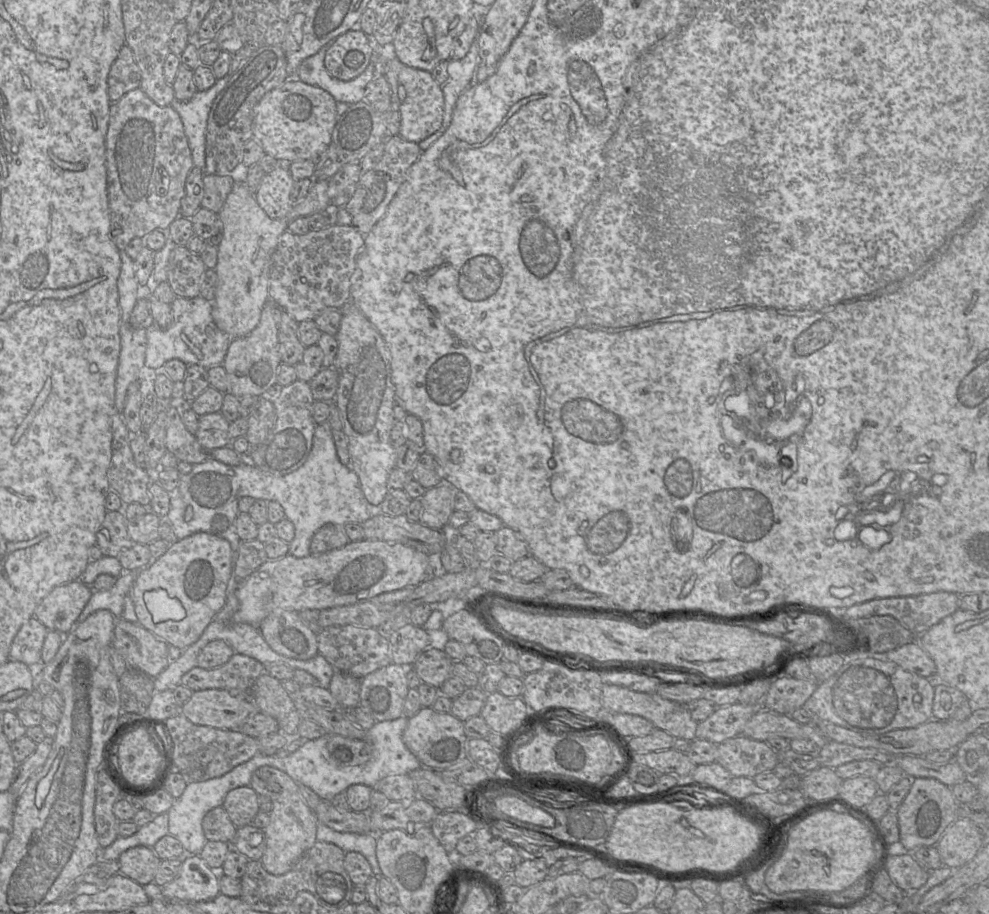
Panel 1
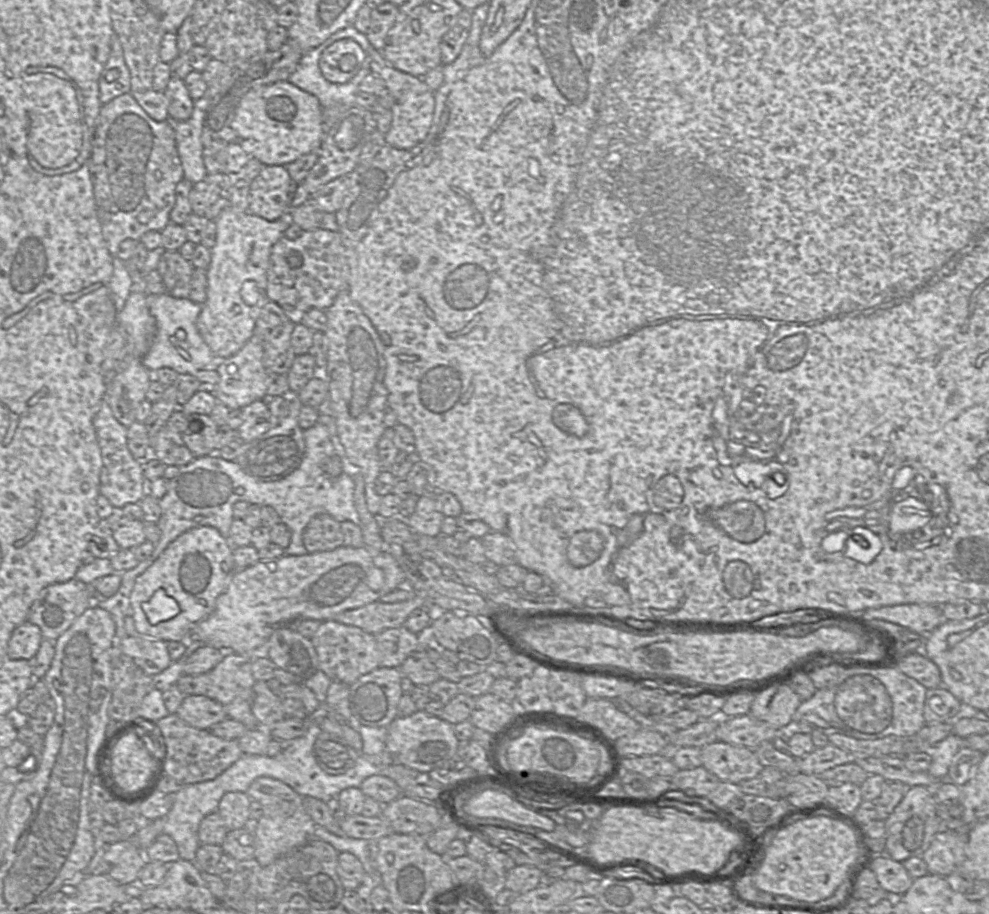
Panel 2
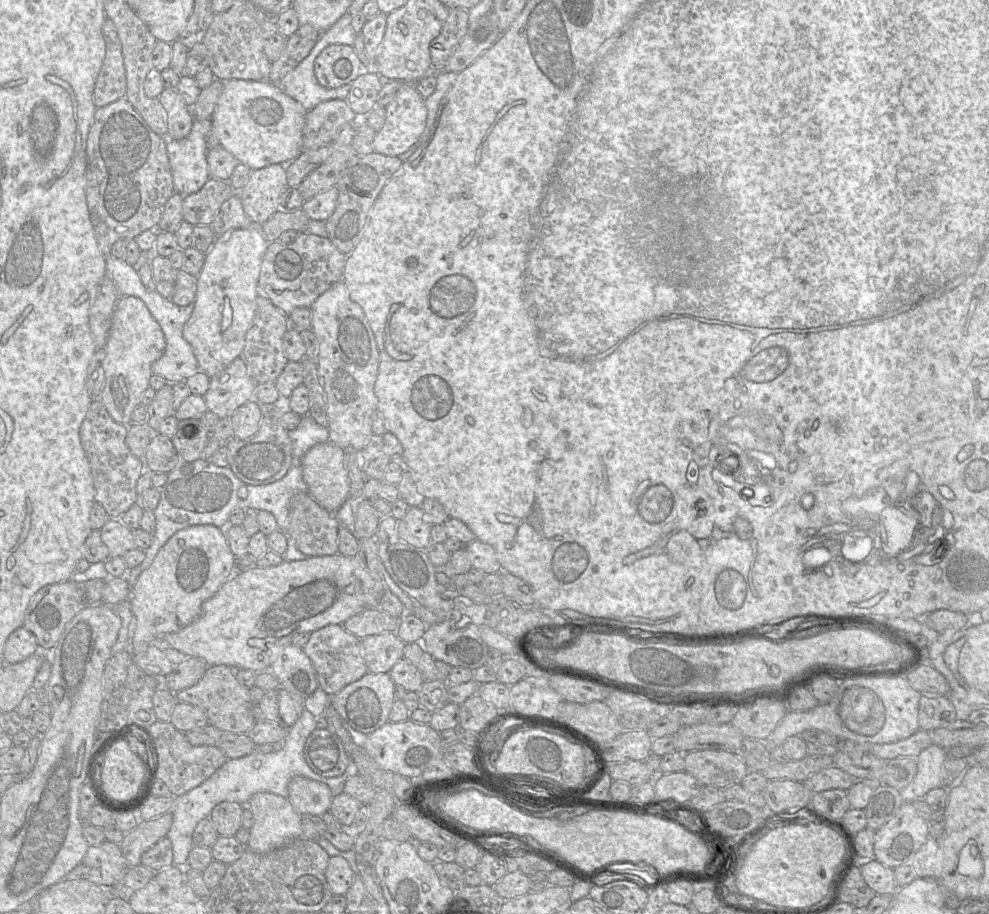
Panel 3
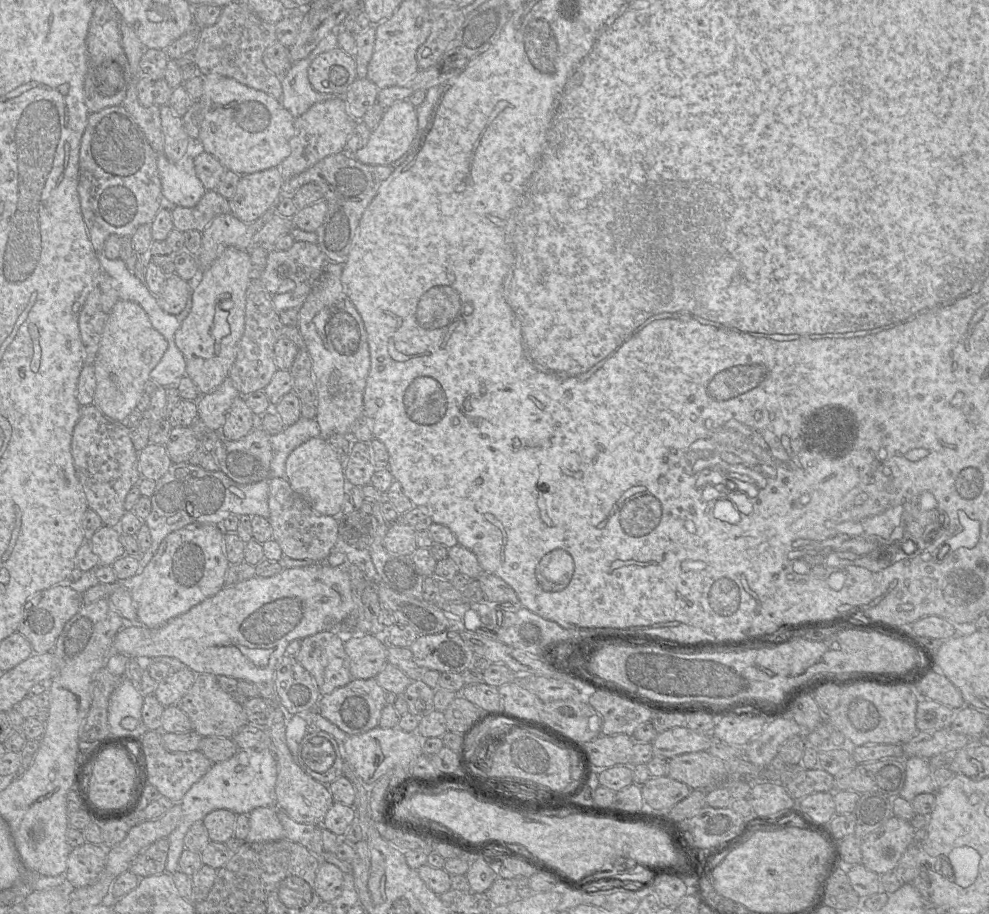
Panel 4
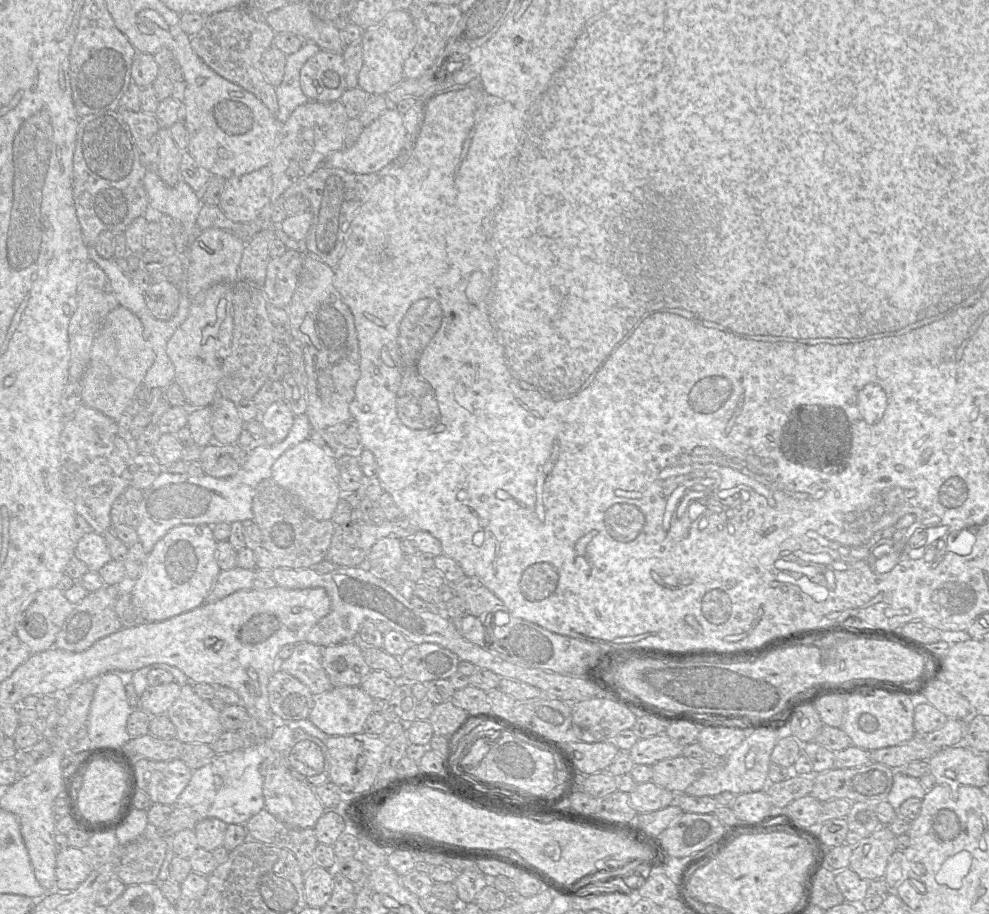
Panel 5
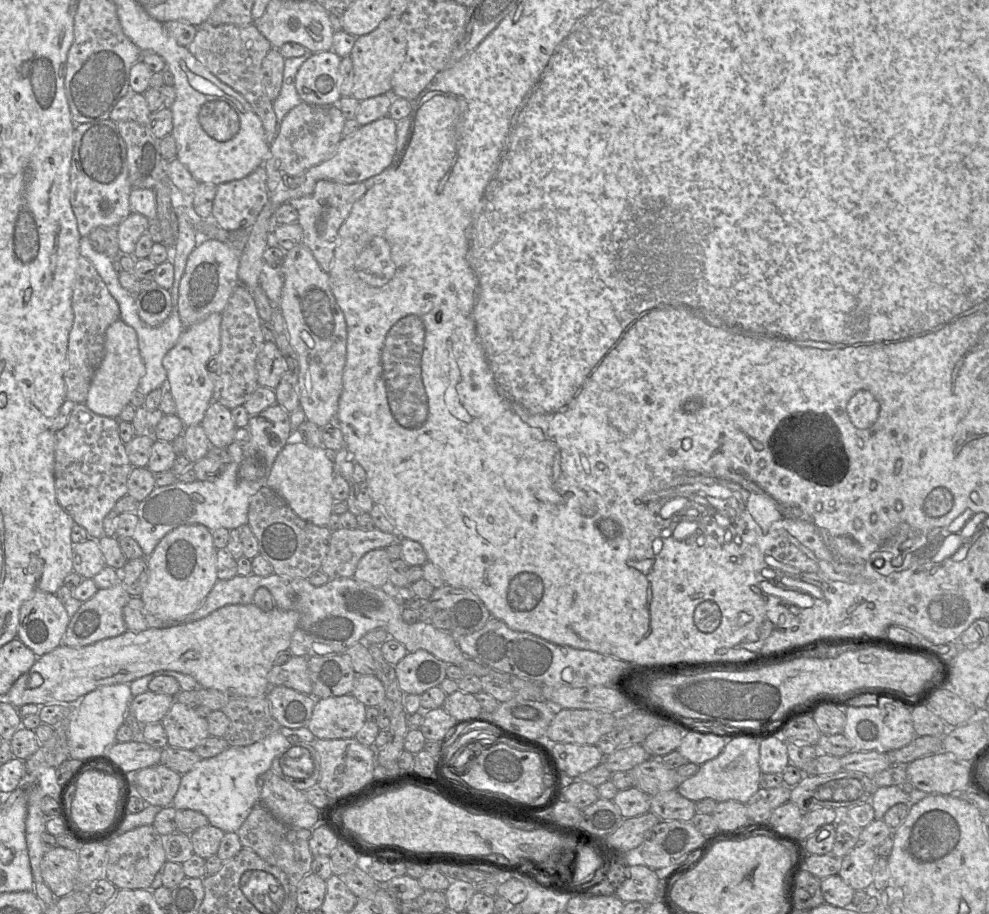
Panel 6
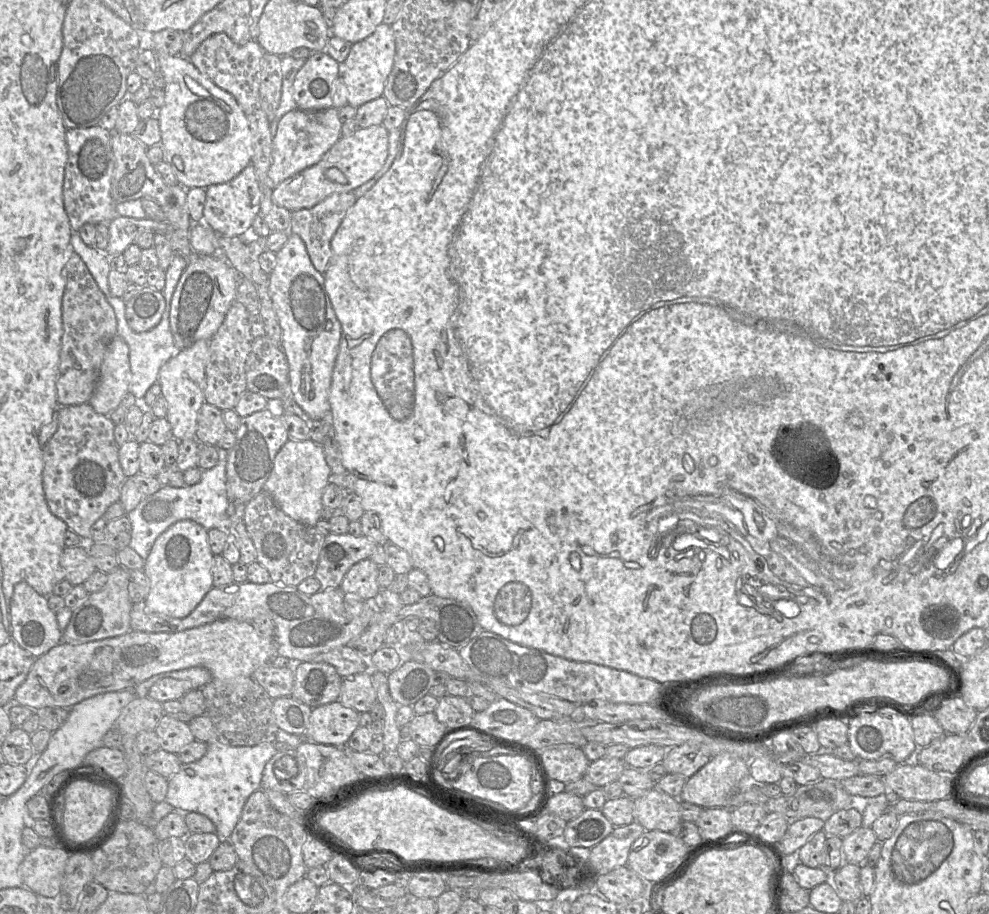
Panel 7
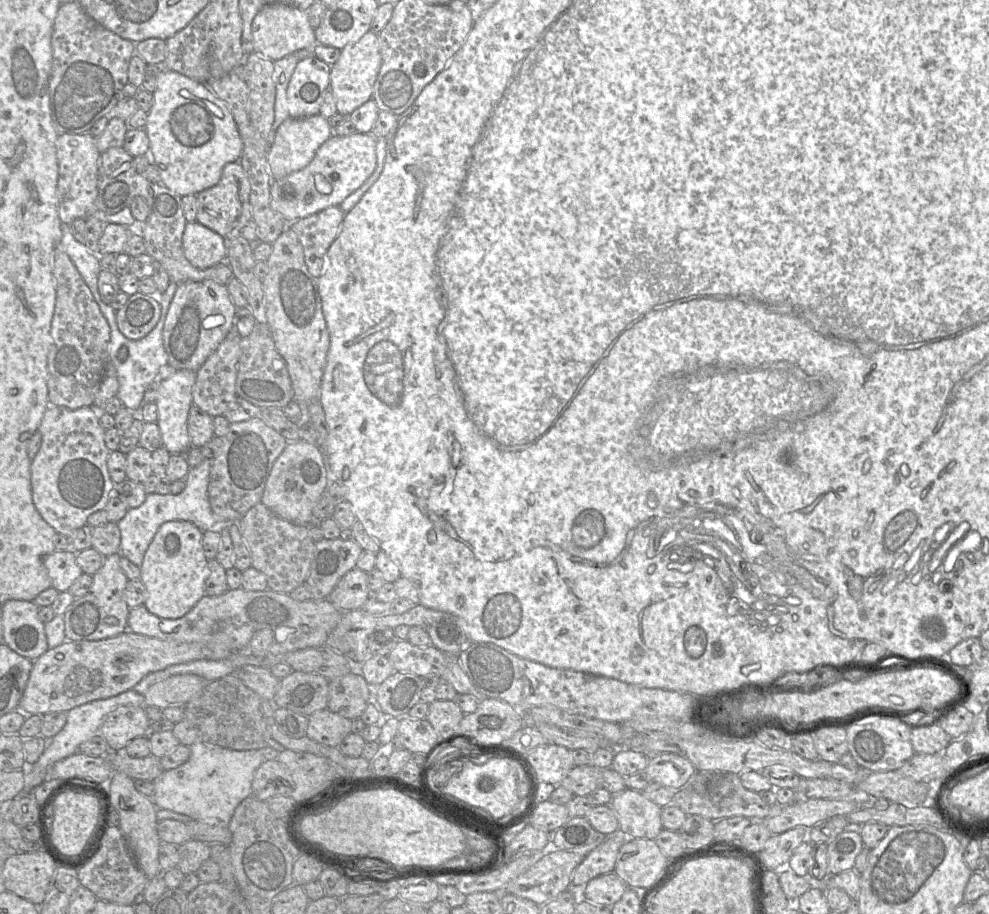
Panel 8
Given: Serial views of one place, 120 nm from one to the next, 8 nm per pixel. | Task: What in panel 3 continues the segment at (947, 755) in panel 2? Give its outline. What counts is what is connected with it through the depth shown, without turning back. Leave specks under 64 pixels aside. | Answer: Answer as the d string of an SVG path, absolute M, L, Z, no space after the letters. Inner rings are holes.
M936 744L923 749L917 759L917 772L910 783L916 798L923 798L925 794L936 787L941 787L941 768L947 758L947 750Z

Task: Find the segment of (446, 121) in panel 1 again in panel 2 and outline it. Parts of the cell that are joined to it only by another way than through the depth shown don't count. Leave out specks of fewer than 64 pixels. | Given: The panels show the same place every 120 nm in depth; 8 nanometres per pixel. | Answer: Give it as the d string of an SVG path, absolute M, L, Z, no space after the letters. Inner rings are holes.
M464 44L462 51L457 59L448 65L443 65L443 84L439 87L439 89L437 89L437 91L434 92L435 109L433 123L424 141L409 150L414 156L420 154L435 136L439 127L439 122L441 122L441 117L445 108L447 97L454 86L466 76L472 67L475 67L474 47L475 45Z

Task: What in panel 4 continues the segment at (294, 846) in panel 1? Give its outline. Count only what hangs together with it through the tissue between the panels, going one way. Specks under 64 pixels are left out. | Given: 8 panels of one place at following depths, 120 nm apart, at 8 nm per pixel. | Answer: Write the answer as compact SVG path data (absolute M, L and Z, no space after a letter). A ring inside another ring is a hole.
M258 807L249 813L250 831L245 842L258 843L284 838L284 829L275 807Z

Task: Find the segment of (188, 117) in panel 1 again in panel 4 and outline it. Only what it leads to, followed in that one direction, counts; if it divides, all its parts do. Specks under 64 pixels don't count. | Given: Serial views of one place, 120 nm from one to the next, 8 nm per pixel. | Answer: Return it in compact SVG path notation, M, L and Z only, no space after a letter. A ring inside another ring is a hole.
M159 153L158 169L165 202L172 207L194 207L206 192L196 175L194 157L189 154L172 163Z

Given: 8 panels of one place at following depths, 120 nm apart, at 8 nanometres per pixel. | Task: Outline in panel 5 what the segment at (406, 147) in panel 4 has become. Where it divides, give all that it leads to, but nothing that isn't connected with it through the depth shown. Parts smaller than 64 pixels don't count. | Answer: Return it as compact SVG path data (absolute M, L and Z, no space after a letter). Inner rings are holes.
M389 105L389 108L373 123L363 128L355 144L334 152L323 165L357 174L378 173L398 157L407 143L407 131L403 123L403 115L394 106Z

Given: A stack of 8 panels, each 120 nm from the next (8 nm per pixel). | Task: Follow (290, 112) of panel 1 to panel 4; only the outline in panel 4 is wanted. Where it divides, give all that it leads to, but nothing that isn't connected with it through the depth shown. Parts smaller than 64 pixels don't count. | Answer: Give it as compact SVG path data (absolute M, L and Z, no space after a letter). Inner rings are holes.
M213 73L203 76L203 93L199 101L202 104L202 122L198 141L203 151L216 157L226 170L242 176L278 167L289 156L296 118L282 105L281 100L233 78Z

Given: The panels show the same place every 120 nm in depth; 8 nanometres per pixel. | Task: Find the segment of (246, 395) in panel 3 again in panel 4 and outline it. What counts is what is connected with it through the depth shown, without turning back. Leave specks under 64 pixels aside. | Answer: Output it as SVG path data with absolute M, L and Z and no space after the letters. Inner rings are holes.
M227 377L213 392L197 401L198 417L212 431L220 431L233 401L239 397L238 390Z

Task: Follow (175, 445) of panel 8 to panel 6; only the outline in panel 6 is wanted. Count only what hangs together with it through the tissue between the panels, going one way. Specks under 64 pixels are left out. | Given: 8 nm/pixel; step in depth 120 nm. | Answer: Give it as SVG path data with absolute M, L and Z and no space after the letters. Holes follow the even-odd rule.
M213 313L204 320L185 328L177 344L163 358L163 366L167 373L167 390L175 401L175 414L186 428L201 424L213 401L214 384L207 365L221 348L221 318L221 313Z

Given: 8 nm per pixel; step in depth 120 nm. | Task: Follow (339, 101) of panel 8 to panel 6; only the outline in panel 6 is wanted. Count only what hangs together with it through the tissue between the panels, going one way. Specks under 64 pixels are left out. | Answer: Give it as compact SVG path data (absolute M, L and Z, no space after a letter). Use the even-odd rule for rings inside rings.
M389 16L372 32L356 37L350 53L354 67L352 97L362 101L381 94L391 94L392 76L404 63L406 52L406 31L400 17Z

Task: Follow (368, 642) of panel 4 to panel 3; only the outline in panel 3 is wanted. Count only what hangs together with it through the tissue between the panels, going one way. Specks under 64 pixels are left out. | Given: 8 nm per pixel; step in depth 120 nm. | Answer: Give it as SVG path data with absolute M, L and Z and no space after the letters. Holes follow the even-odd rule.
M394 631L367 636L361 640L361 653L369 673L389 673L403 658L405 642Z

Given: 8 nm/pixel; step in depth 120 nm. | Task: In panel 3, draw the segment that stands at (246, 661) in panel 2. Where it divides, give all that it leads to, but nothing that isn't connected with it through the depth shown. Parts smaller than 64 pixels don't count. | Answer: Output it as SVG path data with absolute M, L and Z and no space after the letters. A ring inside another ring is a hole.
M209 666L196 684L175 694L178 702L189 703L204 709L209 724L223 732L247 733L256 723L249 689L237 680L235 669L230 666Z

